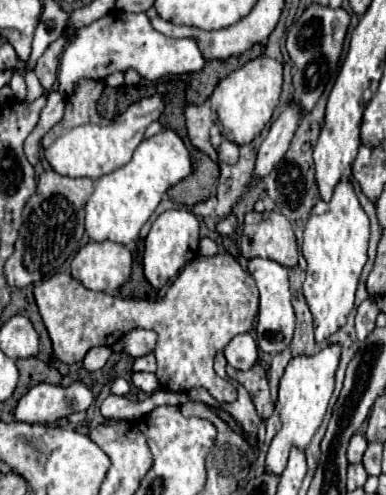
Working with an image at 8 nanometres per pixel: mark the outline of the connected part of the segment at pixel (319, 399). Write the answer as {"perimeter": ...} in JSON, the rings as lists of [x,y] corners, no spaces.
{"perimeter":[[[331,343],[315,355],[297,355],[289,361],[289,365],[281,377],[281,383],[279,383],[279,417],[281,417],[283,425],[269,445],[267,471],[279,475],[287,465],[289,449],[293,445],[305,449],[309,445],[309,441],[313,439],[317,427],[321,425],[321,421],[327,413],[329,399],[335,389],[335,371],[339,365],[339,357],[341,357],[341,345]]]}

